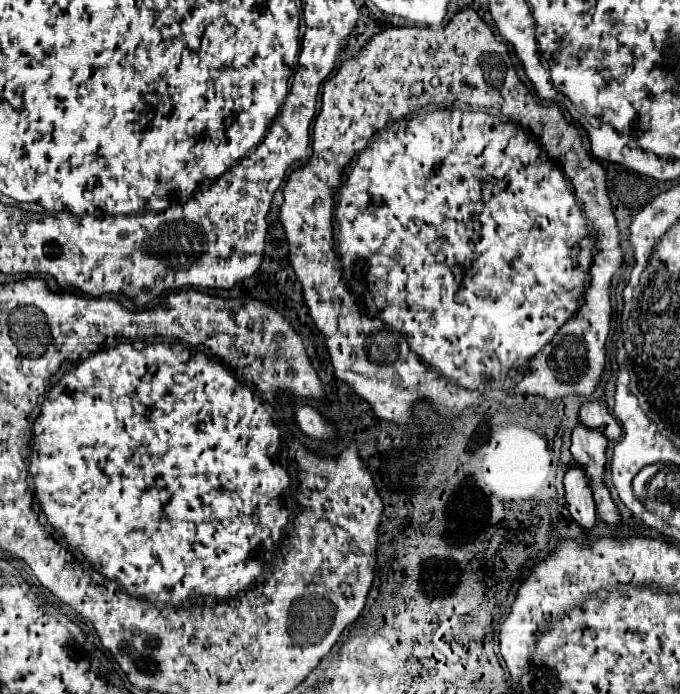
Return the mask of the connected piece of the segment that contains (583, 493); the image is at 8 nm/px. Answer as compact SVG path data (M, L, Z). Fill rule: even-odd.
M574 466L564 476L566 486L566 500L572 518L584 528L584 532L592 530L596 524L596 512L594 512L594 500L592 492L588 488L588 480L584 478L584 472L580 466Z

